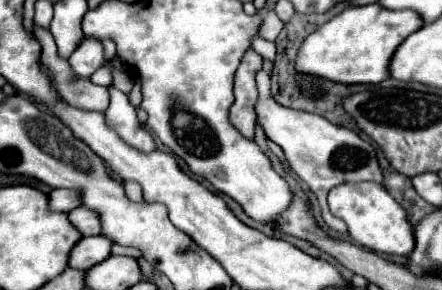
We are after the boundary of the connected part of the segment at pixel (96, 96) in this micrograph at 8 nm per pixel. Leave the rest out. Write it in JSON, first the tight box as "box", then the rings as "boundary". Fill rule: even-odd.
{"box":[34,28,108,112],"boundary":[[[34,28],[34,36],[42,46],[42,62],[50,68],[54,76],[56,90],[60,96],[74,104],[74,108],[82,108],[86,112],[106,112],[108,108],[108,88],[96,86],[90,80],[78,80],[74,78],[68,60],[60,58],[56,52],[56,44],[52,40],[52,34],[44,28]]]}

